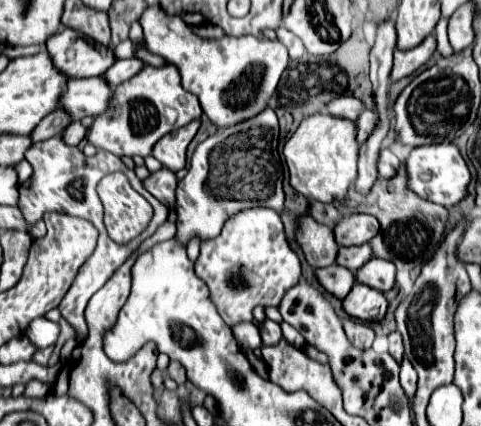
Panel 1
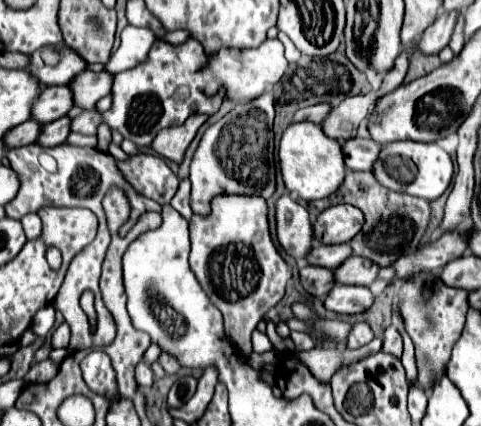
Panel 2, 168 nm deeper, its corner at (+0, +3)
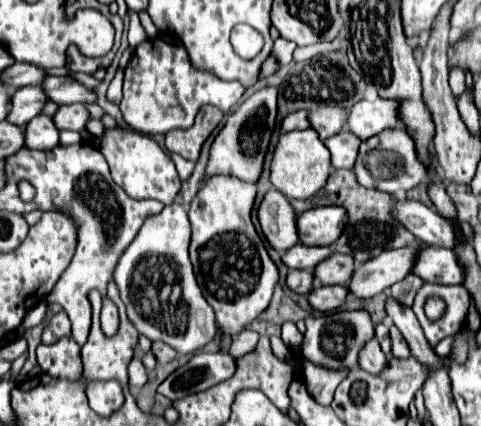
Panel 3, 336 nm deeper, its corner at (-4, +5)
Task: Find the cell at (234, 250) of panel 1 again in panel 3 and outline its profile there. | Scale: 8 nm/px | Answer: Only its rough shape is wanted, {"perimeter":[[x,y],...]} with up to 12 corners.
{"perimeter":[[211,176],[189,208],[197,284],[231,336],[279,280],[255,184]]}

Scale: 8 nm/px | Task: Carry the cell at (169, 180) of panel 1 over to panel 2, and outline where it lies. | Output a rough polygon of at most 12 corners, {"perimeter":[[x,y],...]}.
{"perimeter":[[129,156],[117,166],[143,196],[171,202],[179,178],[163,158]]}

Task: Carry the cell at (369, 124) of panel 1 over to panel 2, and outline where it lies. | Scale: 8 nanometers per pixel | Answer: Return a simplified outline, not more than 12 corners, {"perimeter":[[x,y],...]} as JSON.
{"perimeter":[[367,96],[331,110],[323,130],[331,138],[357,136],[367,116]]}

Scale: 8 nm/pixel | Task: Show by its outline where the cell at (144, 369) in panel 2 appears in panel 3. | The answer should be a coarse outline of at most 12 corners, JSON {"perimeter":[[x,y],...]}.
{"perimeter":[[139,356],[131,358],[129,388],[139,390],[147,382],[147,370]]}

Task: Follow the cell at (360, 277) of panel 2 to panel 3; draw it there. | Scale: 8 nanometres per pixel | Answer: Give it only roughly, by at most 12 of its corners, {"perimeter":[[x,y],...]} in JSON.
{"perimeter":[[333,252],[315,266],[319,284],[349,282],[351,256]]}

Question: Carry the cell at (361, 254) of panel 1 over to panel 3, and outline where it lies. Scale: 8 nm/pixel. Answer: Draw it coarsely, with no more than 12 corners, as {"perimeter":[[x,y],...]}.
{"perimeter":[[295,244],[281,262],[287,268],[313,270],[329,248]]}

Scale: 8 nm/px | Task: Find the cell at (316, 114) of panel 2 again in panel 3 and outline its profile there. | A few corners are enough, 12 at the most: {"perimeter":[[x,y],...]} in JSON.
{"perimeter":[[305,110],[287,114],[281,120],[281,134],[305,130]]}

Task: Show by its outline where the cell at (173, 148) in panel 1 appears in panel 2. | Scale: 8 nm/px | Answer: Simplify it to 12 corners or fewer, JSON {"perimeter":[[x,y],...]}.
{"perimeter":[[205,114],[159,132],[153,148],[159,156],[181,164]]}

